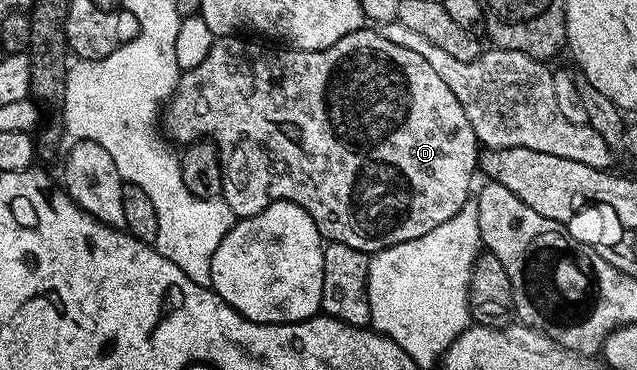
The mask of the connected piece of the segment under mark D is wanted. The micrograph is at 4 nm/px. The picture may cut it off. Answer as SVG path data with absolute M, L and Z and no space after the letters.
M375 29L354 31L341 37L341 41L332 47L320 51L278 51L275 47L262 47L259 43L239 38L247 37L234 34L216 38L215 44L209 49L209 57L205 57L201 65L180 74L175 94L168 98L161 115L162 130L172 144L190 145L196 141L214 143L223 166L221 198L236 217L248 219L261 213L270 203L284 199L301 205L301 209L313 217L327 243L340 243L358 251L374 253L405 241L413 241L417 237L425 237L425 233L437 229L437 225L445 225L445 221L449 221L449 217L456 215L472 198L471 178L475 173L477 175L481 144L473 133L473 125L469 125L469 117L465 117L465 109L461 109L461 101L453 97L453 89L441 81L441 76L425 57L421 57L421 53L413 53L413 49L385 41L385 37L381 37Z

